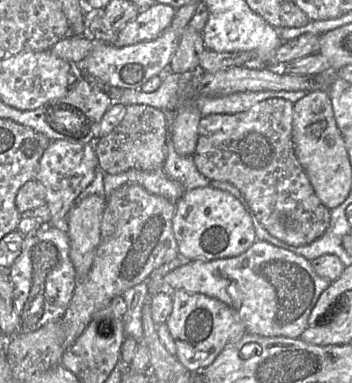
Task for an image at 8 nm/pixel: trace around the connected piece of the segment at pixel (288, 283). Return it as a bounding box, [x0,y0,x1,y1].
[162,240,332,339]

